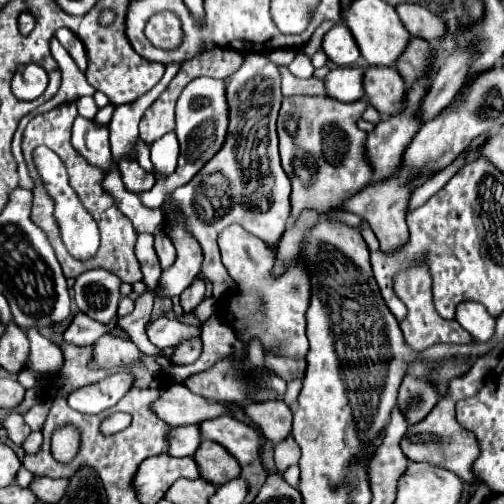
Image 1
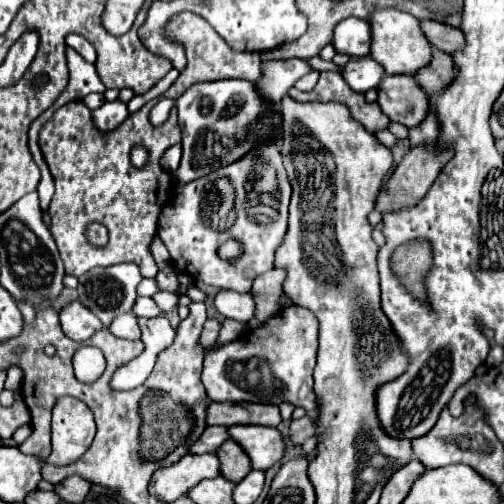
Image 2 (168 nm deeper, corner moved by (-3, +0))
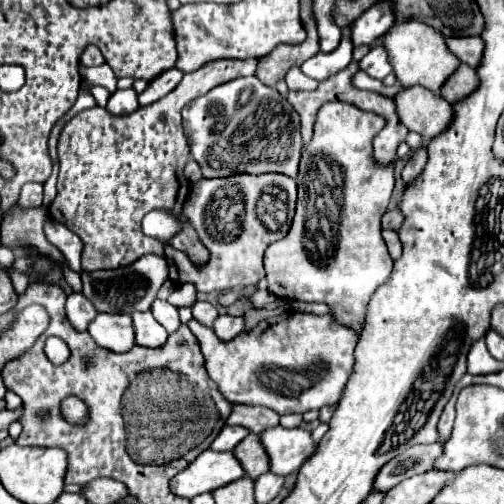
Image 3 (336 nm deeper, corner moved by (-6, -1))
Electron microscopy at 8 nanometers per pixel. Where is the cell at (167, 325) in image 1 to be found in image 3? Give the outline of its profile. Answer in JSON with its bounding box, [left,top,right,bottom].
[132,312,168,348]

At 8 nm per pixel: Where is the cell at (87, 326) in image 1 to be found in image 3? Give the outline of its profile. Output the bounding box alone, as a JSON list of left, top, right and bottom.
[66,292,96,332]

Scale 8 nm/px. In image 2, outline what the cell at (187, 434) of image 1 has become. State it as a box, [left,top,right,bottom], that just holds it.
[189,427,227,453]

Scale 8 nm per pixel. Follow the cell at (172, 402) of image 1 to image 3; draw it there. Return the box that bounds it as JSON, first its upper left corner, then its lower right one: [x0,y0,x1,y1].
[228,404,280,434]

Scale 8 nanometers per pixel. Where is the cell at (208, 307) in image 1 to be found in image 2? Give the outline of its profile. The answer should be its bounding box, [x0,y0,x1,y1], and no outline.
[215,291,255,323]

